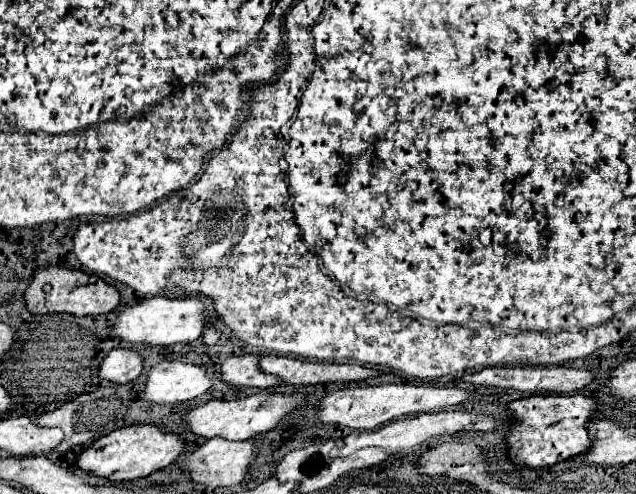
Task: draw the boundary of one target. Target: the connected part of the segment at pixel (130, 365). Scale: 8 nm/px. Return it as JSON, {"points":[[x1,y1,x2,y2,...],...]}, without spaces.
{"points":[[112,350,100,364,98,364,98,376,100,380,106,380,110,384,130,384,134,382,142,372,144,358,134,350]]}

